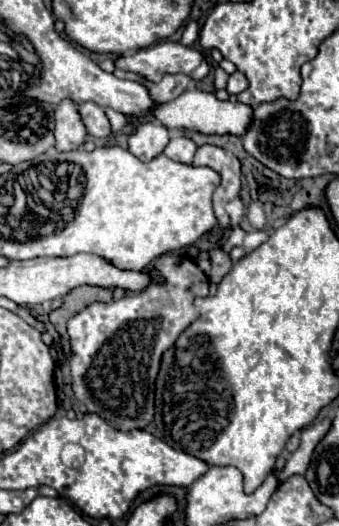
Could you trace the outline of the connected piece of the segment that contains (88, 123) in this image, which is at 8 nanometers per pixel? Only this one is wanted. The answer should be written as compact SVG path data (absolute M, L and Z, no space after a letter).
M90 101L80 103L78 113L80 113L82 123L90 137L110 137L110 123L108 123L104 109L100 105L90 103Z

